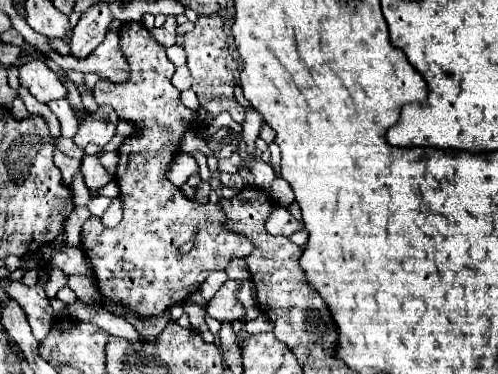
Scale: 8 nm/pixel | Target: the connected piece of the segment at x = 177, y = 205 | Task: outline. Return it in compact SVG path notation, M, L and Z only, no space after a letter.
M140 21L124 23L120 29L120 49L130 65L130 79L124 83L112 83L108 79L100 79L94 87L96 103L110 105L120 119L130 121L136 127L136 133L130 135L118 149L118 169L116 169L116 183L120 187L120 201L124 207L122 221L108 229L102 225L100 217L90 217L82 225L82 247L90 259L96 283L100 293L112 301L106 305L112 313L122 313L122 307L130 307L138 315L150 317L160 315L174 303L184 301L188 295L200 289L204 279L216 271L226 269L226 265L236 257L246 257L252 249L250 241L242 237L242 233L234 233L226 225L226 213L219 204L201 204L188 199L180 187L172 185L166 177L170 163L174 161L176 153L180 151L180 141L186 133L200 135L204 133L204 123L198 119L198 111L192 111L182 105L180 91L172 85L174 63L168 61L166 49L154 41Z

